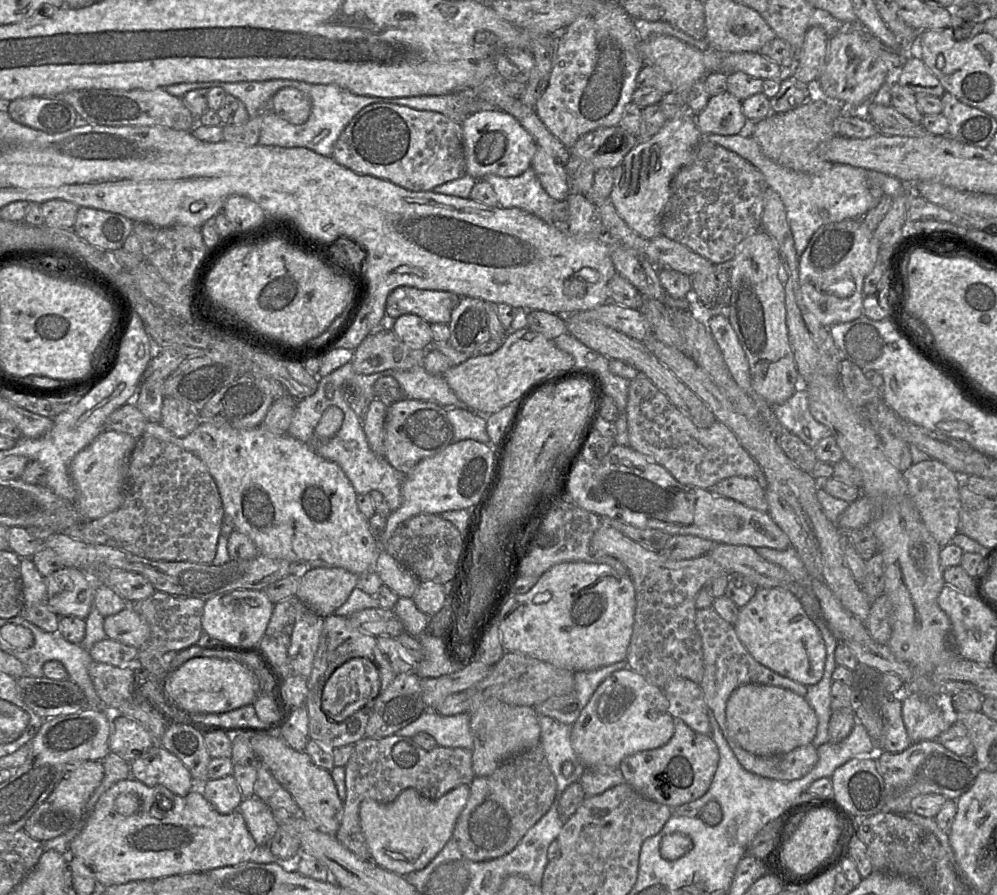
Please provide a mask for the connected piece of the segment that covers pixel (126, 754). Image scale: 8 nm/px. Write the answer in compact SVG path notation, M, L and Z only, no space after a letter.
M112 716L109 738L110 752L130 763L155 745L150 733L137 721L123 716Z

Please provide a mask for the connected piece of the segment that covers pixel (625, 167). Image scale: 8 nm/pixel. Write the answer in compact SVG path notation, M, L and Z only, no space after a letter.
M686 108L680 117L667 120L655 135L640 139L613 169L613 188L608 200L628 227L647 240L662 235L662 218L671 195L671 181L692 161L702 142L695 116Z

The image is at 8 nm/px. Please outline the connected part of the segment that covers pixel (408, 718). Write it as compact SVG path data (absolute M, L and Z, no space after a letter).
M415 672L400 673L373 700L365 737L381 739L415 721L425 710L420 678Z

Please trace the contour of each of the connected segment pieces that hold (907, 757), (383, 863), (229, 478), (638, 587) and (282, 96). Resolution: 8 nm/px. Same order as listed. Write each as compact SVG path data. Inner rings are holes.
M935 740L913 742L900 753L878 750L873 759L884 781L885 805L881 812L910 812L912 799L922 794L939 794L957 800L972 787L981 771L974 757L958 756Z
M462 784L438 799L429 799L414 788L403 790L389 803L364 799L358 812L370 859L376 865L400 876L422 870L452 838L456 820L469 795L469 785Z
M148 421L143 434L149 434L157 439L172 443L195 454L203 461L209 473L215 480L225 514L232 519L235 529L245 534L254 543L260 554L272 559L286 560L296 567L301 568L338 567L356 575L363 575L369 571L374 571L374 566L381 552L381 547L379 545L379 540L377 540L370 531L368 519L358 509L356 491L345 473L336 463L319 456L305 443L288 434L275 435L264 428L262 424L259 427L252 429L234 429L232 427L216 427L210 423L201 422L189 435L177 437L160 422Z
M610 526L598 528L591 539L591 549L621 561L633 581L636 604L625 657L628 667L661 689L673 678L686 678L700 684L704 662L702 640L695 625L695 600L709 579L727 573L724 568L707 554L693 559L670 560Z
M284 87L271 98L270 110L289 123L300 125L309 118L311 101L305 93L298 89Z

